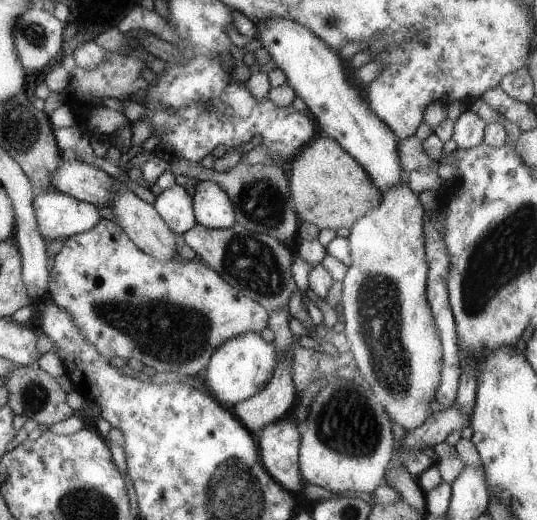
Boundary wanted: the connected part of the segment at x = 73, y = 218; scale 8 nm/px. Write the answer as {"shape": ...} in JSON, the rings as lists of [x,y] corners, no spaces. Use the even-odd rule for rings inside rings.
{"shape":[[[57,189],[39,194],[32,203],[45,240],[68,239],[91,230],[102,219],[97,205],[77,200]]]}

